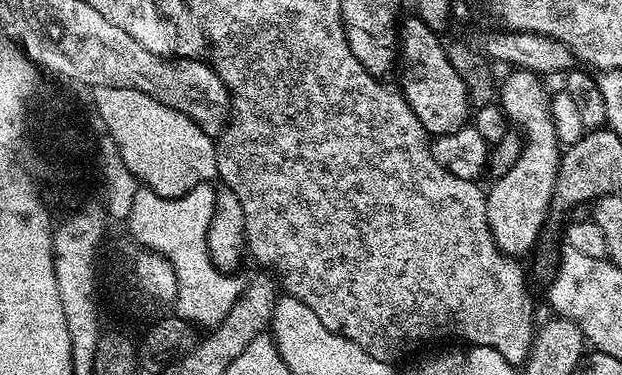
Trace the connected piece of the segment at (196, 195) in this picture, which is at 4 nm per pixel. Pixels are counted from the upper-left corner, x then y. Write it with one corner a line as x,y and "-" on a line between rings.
210,184
193,185
186,195
179,198
165,198
147,188
138,188
132,200
131,212
128,217
130,224
129,236
133,241
147,250
154,251
160,257
166,258
175,270
178,281
178,297
176,301
177,317
185,318
195,327
213,328
219,326
228,316
232,304
242,297
243,279
238,279
237,273
218,270
216,264
210,259
206,237
209,224
212,223
214,210
215,187

